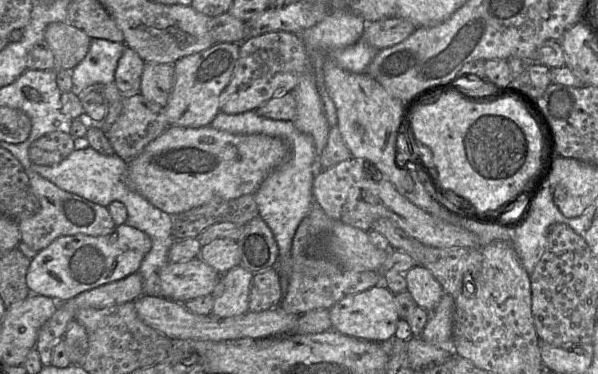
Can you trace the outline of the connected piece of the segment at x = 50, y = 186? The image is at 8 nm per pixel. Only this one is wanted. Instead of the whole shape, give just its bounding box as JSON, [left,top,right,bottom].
[18,170,116,251]

